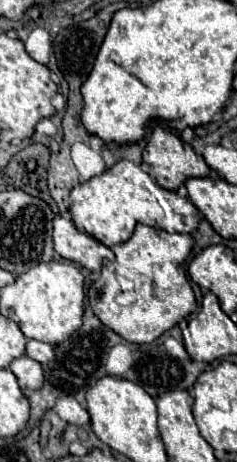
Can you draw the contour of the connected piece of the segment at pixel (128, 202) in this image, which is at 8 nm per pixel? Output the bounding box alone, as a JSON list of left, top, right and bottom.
[69,160,199,248]

